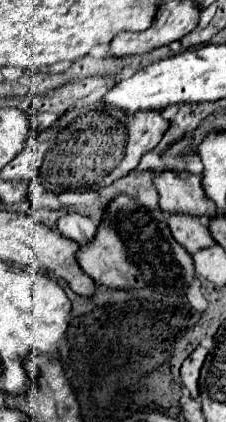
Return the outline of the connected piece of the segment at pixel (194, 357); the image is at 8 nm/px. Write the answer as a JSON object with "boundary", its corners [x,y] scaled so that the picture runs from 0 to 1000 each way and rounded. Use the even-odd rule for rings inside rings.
{"boundary":[[[872,820],[872,825],[854,829],[854,839],[845,839],[845,844],[810,858],[810,867],[801,867],[801,905],[810,905],[810,915],[836,919],[836,929],[845,929],[854,943],[881,938],[872,896],[881,896],[881,877],[889,877],[889,867],[898,867],[907,844],[916,844],[916,825]]]}

